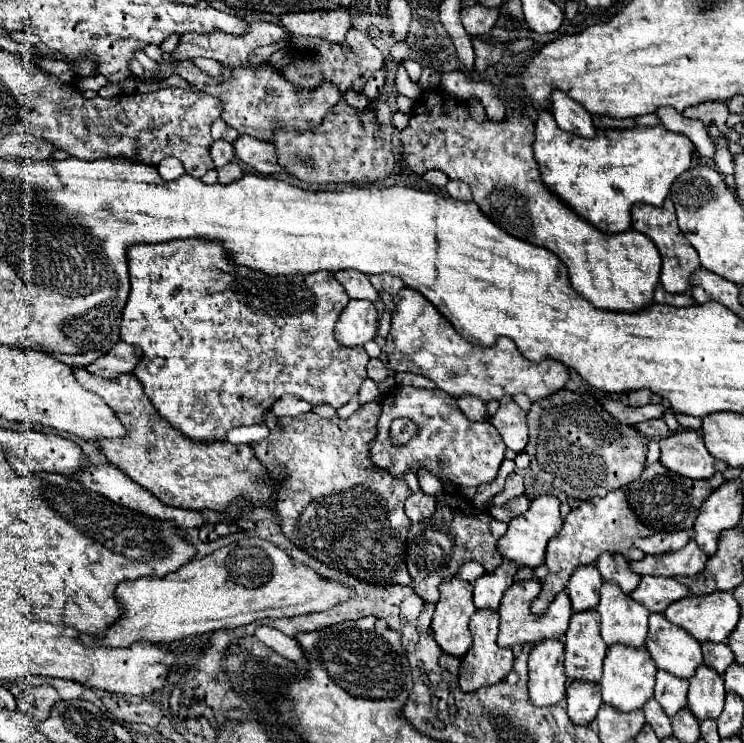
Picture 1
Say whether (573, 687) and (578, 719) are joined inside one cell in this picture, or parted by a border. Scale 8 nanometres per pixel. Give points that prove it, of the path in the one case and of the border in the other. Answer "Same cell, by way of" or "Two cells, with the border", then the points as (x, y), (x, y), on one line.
Same cell, by way of (577, 718)

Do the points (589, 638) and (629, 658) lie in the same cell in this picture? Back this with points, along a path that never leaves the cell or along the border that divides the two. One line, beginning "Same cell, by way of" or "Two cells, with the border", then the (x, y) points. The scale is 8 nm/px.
Two cells, with the border (600, 683), (601, 679), (603, 678), (603, 663), (607, 654), (608, 646)

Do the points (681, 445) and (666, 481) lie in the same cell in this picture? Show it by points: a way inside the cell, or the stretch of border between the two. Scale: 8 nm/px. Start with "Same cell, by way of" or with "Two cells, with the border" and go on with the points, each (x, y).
Two cells, with the border (659, 462), (663, 467), (670, 469), (673, 473), (687, 477), (687, 479), (710, 479), (716, 472), (723, 472)

